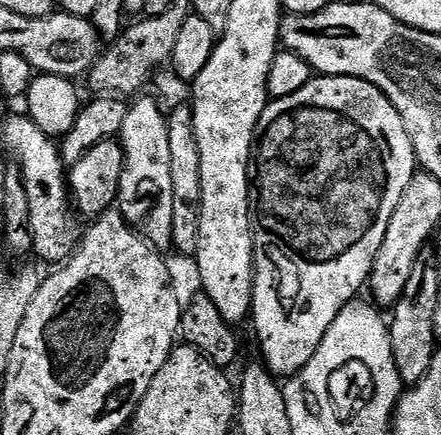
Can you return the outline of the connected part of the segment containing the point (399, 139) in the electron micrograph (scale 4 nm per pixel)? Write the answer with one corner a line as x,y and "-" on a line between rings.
319,75
297,93
289,97
271,99
267,108
261,113
255,130
255,140
251,146
251,164
247,176
251,182
251,233
255,236
255,288
251,298
251,315
255,319
255,335
259,338
259,347
263,350
262,362
268,371
276,377
297,375
317,353
317,345
325,337
329,325
341,313
347,303
356,298
359,290
368,286
373,261
377,257
377,249
381,249
381,241
385,241
385,229
389,229
389,217
393,217
393,209
397,209
397,201
401,201
401,193
405,193
405,185
417,174
415,150
411,144
409,133
405,129
405,121
401,113
389,102
379,90
364,79
352,75

